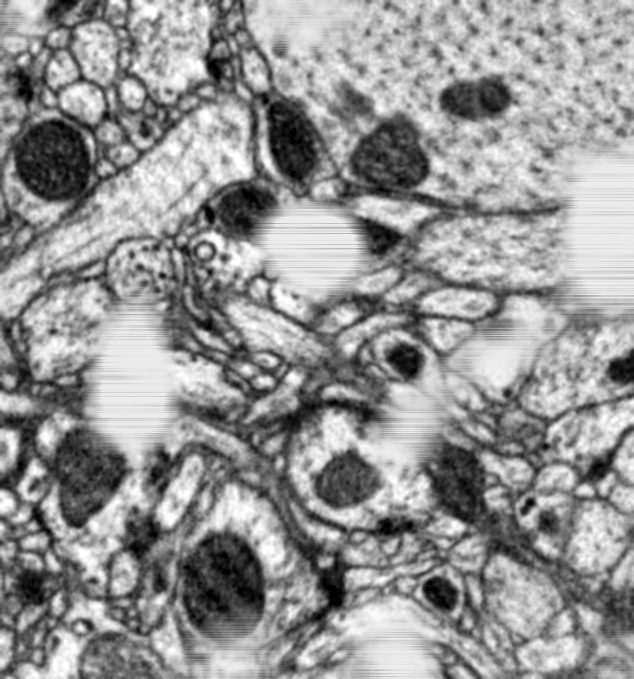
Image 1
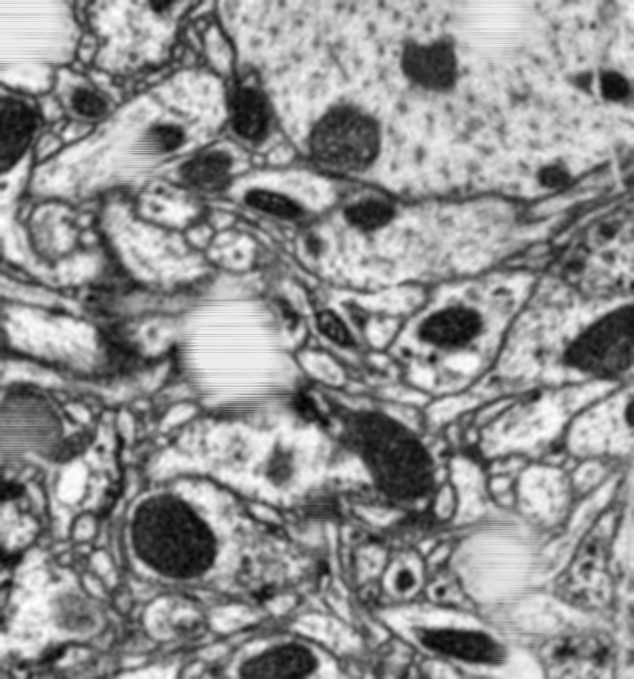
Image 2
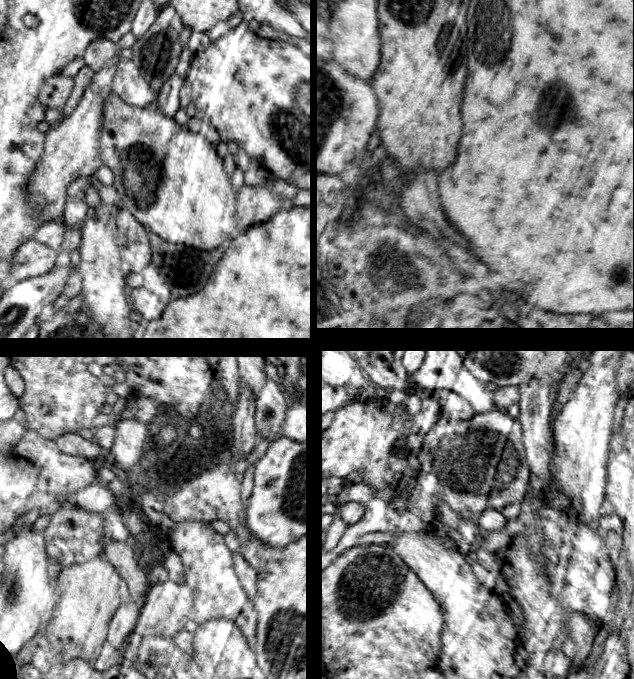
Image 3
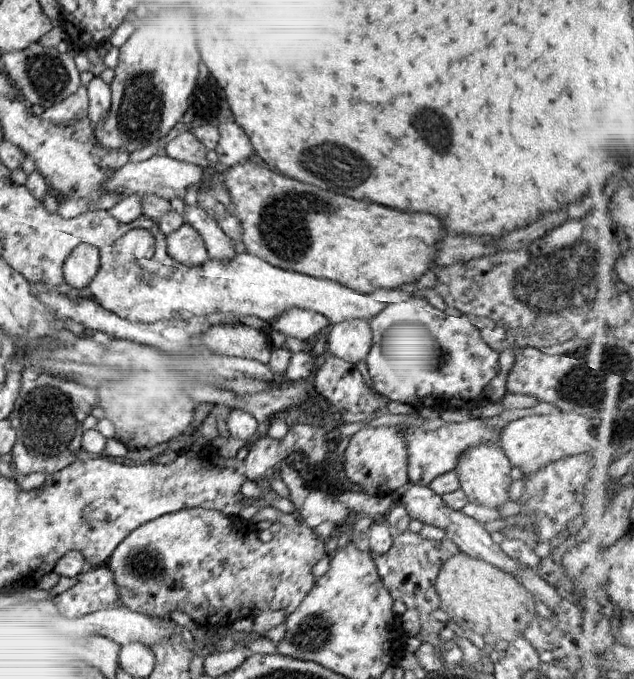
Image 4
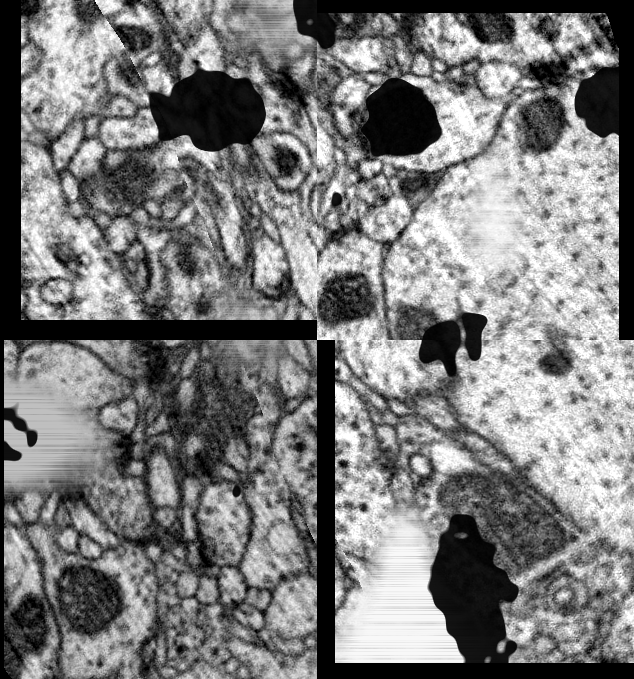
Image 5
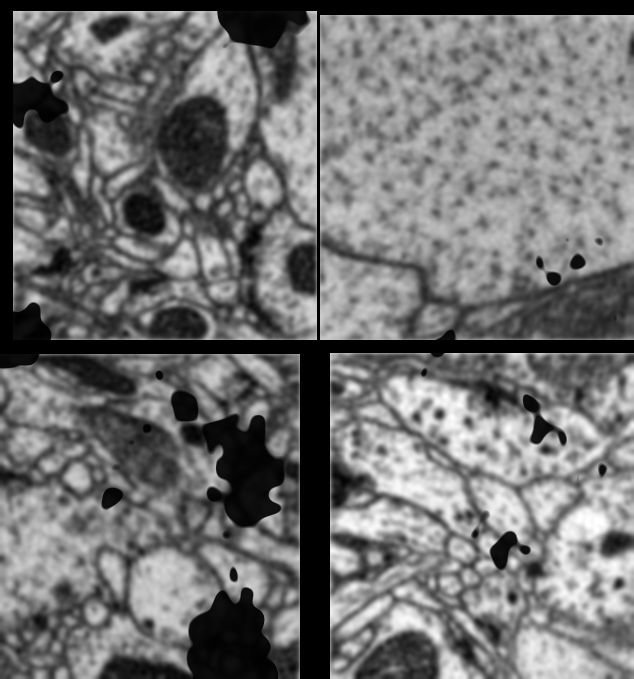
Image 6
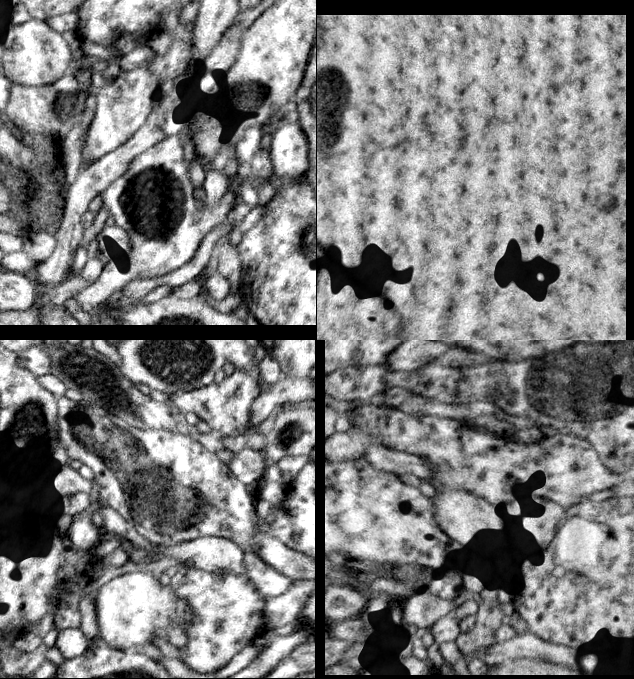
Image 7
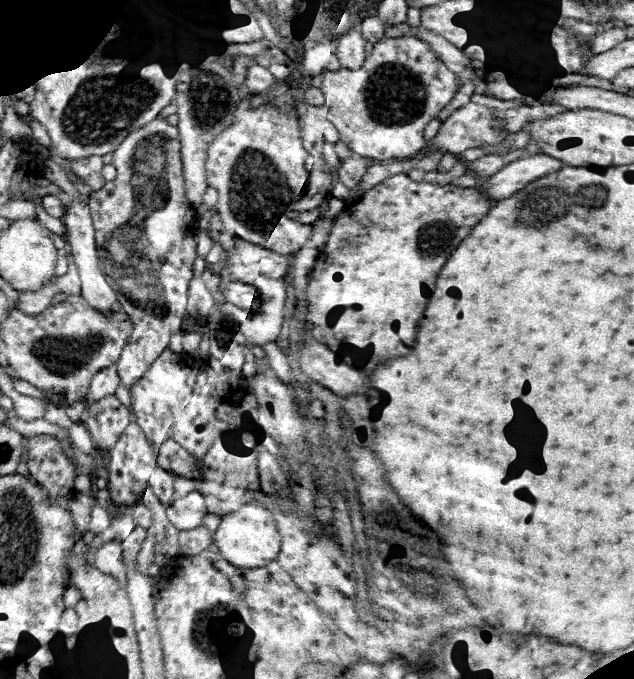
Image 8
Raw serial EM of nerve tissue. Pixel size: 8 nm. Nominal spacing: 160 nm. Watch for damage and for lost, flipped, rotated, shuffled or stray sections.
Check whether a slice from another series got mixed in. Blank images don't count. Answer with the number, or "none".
none

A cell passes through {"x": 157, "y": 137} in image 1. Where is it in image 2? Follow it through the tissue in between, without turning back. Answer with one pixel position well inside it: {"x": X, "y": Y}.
{"x": 85, "y": 104}

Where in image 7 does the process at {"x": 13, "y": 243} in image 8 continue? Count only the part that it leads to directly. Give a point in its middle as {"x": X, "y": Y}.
{"x": 131, "y": 612}

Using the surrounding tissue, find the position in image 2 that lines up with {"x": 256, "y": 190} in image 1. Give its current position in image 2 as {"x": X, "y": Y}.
{"x": 218, "y": 155}

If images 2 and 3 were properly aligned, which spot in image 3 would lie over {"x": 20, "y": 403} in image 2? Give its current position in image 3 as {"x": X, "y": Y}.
{"x": 493, "y": 450}

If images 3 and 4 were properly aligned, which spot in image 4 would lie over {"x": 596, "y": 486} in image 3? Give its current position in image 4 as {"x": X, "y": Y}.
{"x": 69, "y": 324}

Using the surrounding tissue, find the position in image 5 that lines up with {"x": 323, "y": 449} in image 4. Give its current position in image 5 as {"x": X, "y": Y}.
{"x": 217, "y": 464}

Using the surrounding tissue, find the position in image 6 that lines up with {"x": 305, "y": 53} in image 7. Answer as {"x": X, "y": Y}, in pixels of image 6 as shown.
{"x": 260, "y": 62}

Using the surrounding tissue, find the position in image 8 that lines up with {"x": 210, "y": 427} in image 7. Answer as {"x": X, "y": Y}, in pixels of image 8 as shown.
{"x": 219, "y": 267}

